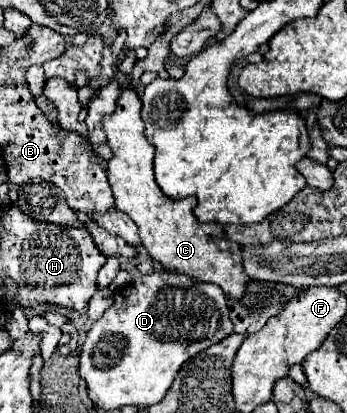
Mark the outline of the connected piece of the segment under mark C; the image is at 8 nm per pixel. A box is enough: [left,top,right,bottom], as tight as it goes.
[104,88,250,300]

